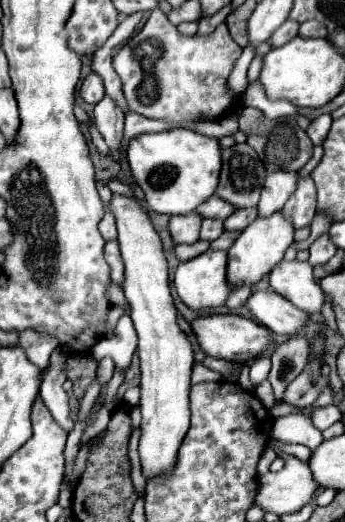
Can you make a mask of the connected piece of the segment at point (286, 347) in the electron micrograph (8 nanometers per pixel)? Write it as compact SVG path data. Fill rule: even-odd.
M294 334L290 340L278 344L272 352L272 370L268 380L276 400L282 398L286 386L304 370L312 354L312 340L304 334Z

